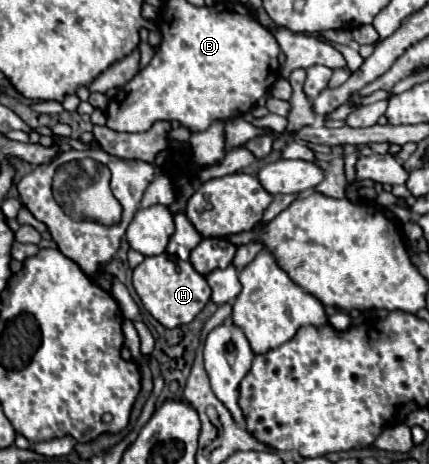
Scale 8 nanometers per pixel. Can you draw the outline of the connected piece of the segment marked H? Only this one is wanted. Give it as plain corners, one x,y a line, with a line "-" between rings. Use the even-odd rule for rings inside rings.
170,254
144,258
144,262
134,268
132,282
144,308
166,328
190,324
196,318
196,314
204,308
204,304
210,300
210,286
206,278
198,274
190,262
178,258
174,260

